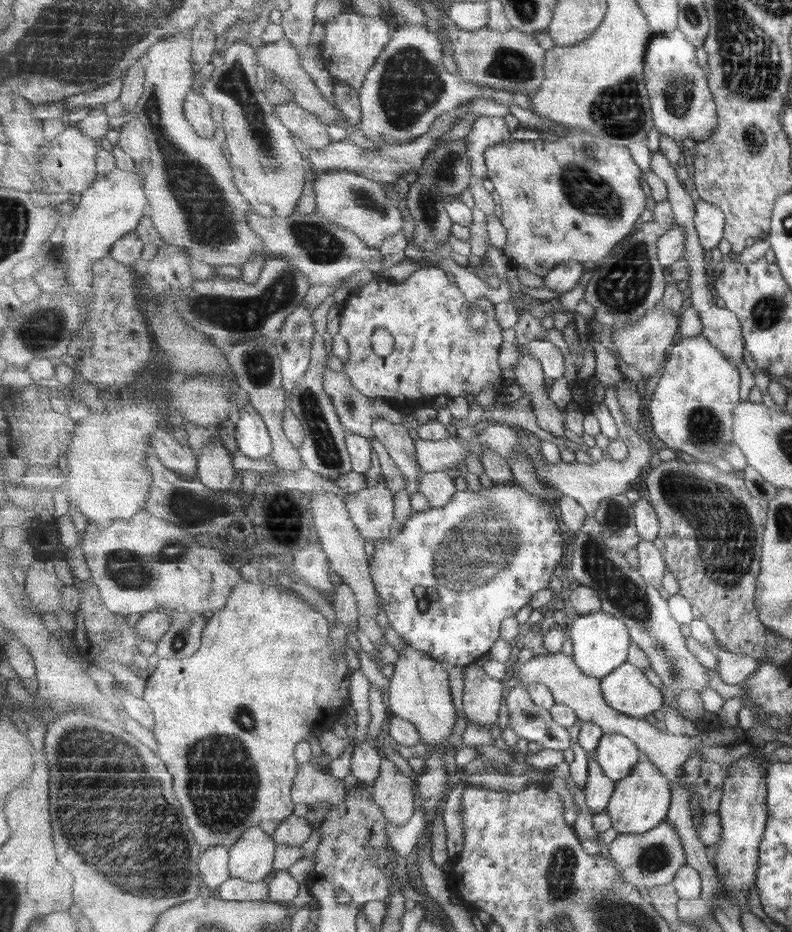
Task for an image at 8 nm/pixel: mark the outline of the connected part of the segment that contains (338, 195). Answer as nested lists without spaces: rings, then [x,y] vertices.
[[[337,169],[316,175],[314,189],[316,210],[331,222],[357,233],[371,248],[380,248],[385,239],[404,228],[401,209],[387,197],[382,183],[347,169]]]

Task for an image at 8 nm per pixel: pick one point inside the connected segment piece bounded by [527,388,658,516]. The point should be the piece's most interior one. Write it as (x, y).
(589, 484)

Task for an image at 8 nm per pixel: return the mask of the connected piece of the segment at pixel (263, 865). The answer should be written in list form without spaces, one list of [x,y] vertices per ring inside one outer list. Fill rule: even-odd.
[[[259,826],[249,828],[230,848],[230,871],[233,877],[261,882],[274,871],[276,842]]]

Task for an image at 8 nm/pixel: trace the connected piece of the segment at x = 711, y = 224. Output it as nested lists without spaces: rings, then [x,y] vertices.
[[[700,198],[696,202],[695,222],[703,248],[717,248],[724,239],[726,227],[726,216],[721,208]]]

